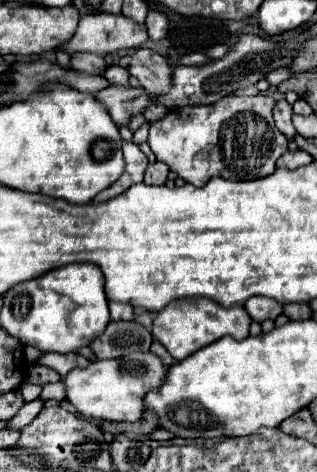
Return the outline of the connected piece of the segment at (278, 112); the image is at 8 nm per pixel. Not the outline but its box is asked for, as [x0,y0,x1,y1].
[274,100,296,140]

